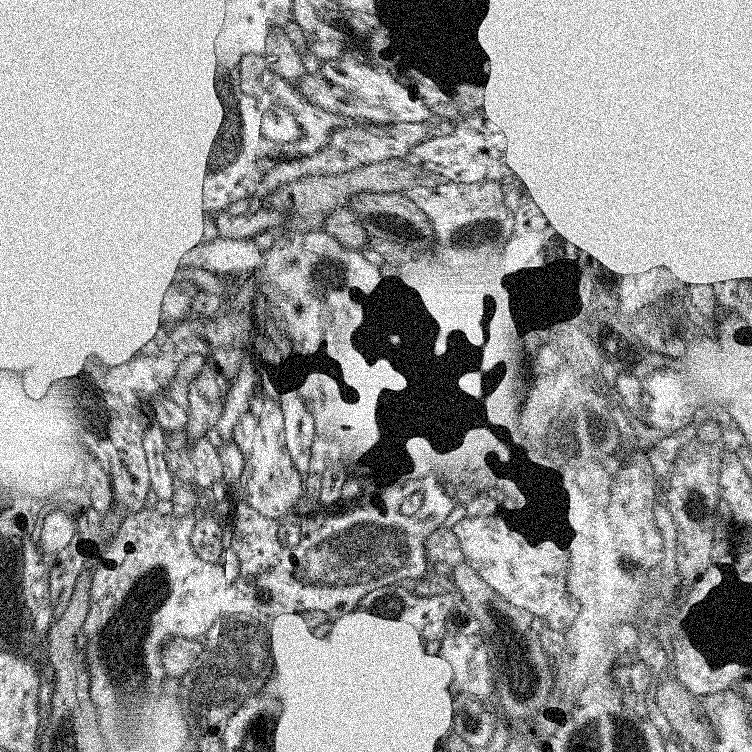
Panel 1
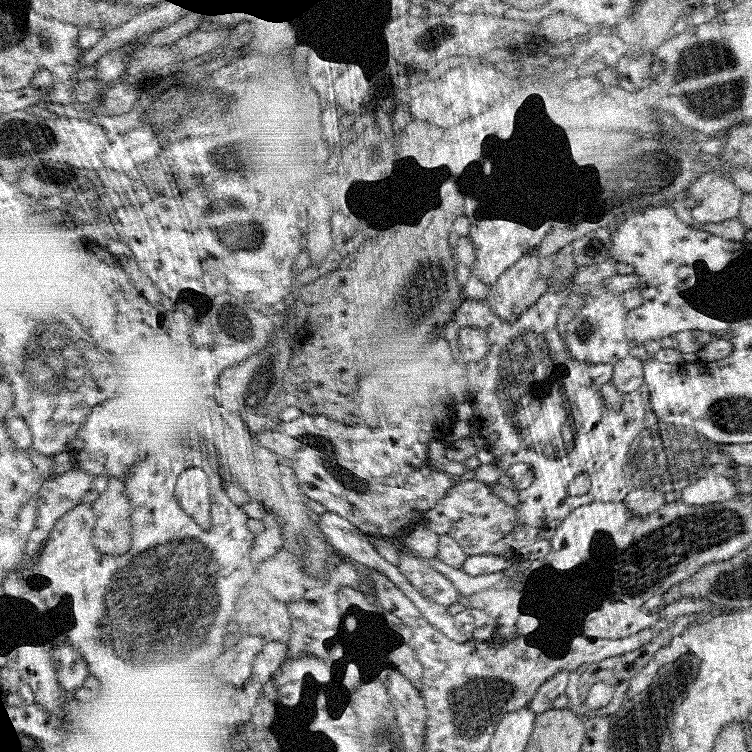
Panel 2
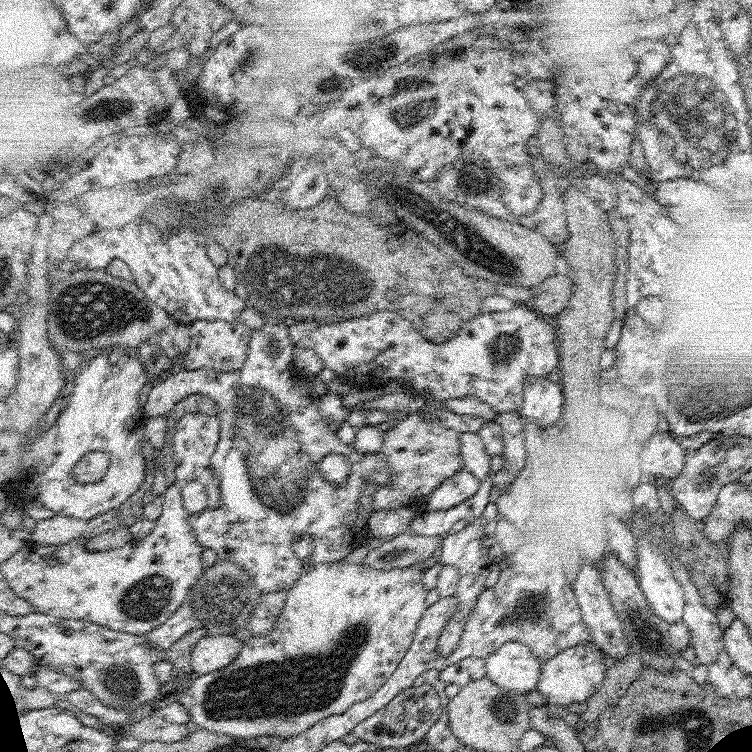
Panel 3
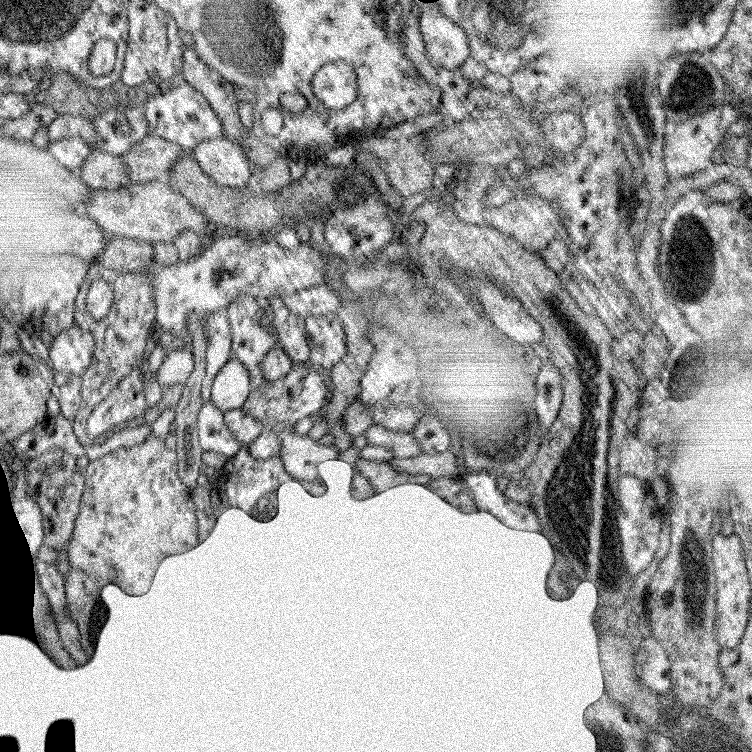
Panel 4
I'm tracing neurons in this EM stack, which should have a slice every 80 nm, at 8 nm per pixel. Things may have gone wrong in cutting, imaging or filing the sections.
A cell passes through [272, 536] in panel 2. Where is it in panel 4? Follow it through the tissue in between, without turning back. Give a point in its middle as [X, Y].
[220, 96]

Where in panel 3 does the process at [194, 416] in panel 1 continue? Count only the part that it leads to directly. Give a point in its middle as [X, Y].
[514, 449]

